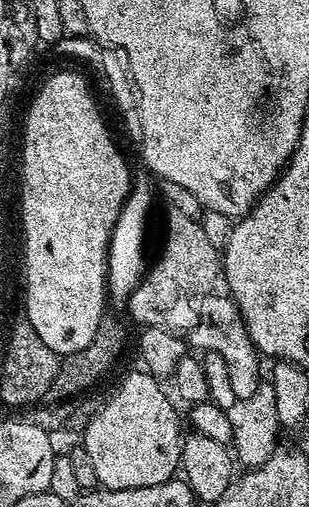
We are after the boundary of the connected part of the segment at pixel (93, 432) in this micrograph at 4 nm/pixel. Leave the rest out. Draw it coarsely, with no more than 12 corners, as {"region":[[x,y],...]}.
{"region":[[149,371],[122,379],[84,446],[107,491],[175,478],[184,431]]}

